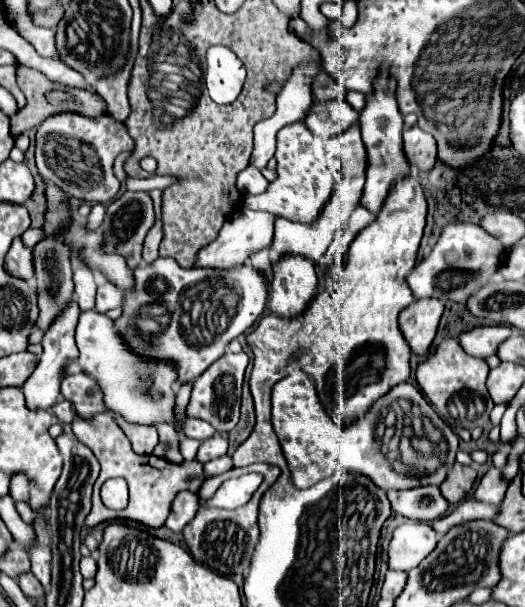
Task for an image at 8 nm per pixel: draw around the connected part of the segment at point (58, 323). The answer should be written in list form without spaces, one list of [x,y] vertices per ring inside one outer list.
[[[70,300],[66,304],[66,308],[54,318],[48,332],[44,334],[44,340],[42,340],[44,352],[40,356],[40,362],[38,362],[36,370],[32,372],[32,376],[24,382],[24,396],[26,396],[26,404],[30,408],[50,408],[52,404],[58,402],[60,382],[64,378],[64,372],[66,372],[68,364],[78,358],[78,348],[76,348],[76,342],[74,342],[74,328],[78,324],[78,316],[80,316],[80,308],[74,300]]]

